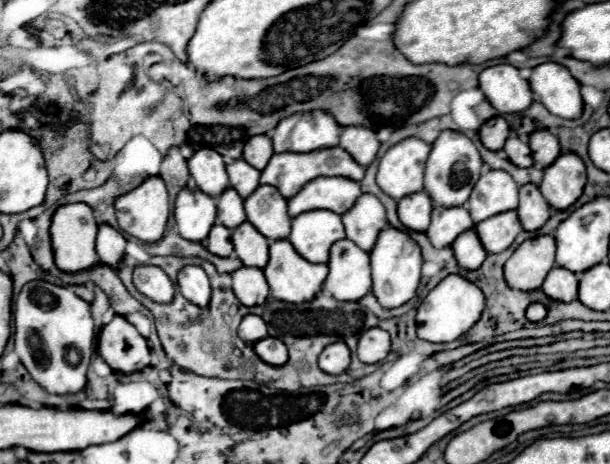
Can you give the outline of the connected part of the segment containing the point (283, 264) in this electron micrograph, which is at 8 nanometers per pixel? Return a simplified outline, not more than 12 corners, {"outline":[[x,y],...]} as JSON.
{"outline":[[288,239],[270,243],[270,297],[310,301],[328,267],[304,261]]}

